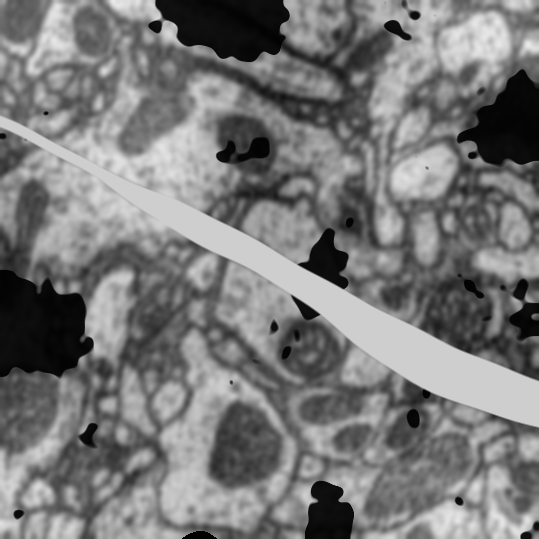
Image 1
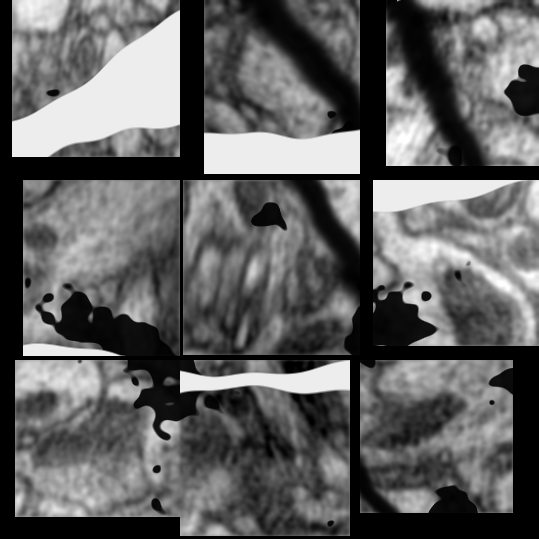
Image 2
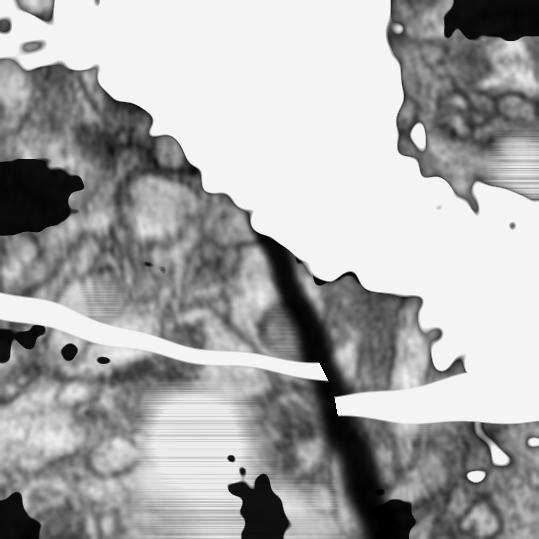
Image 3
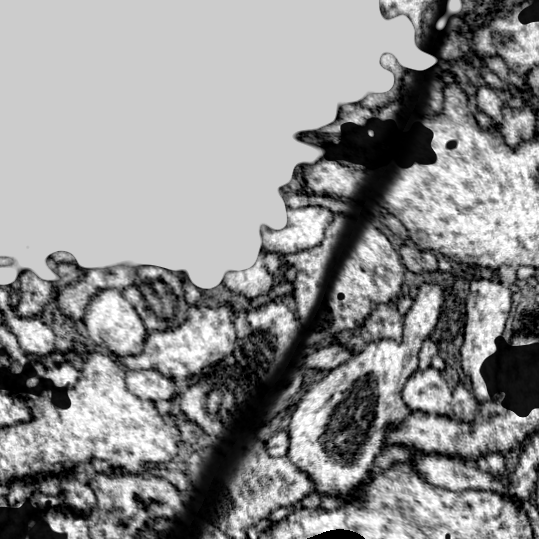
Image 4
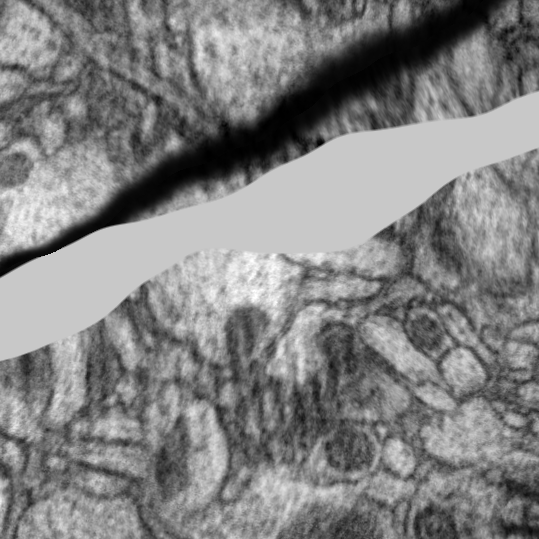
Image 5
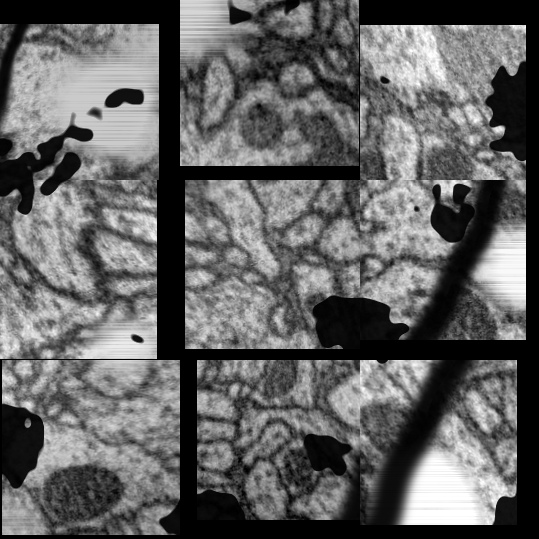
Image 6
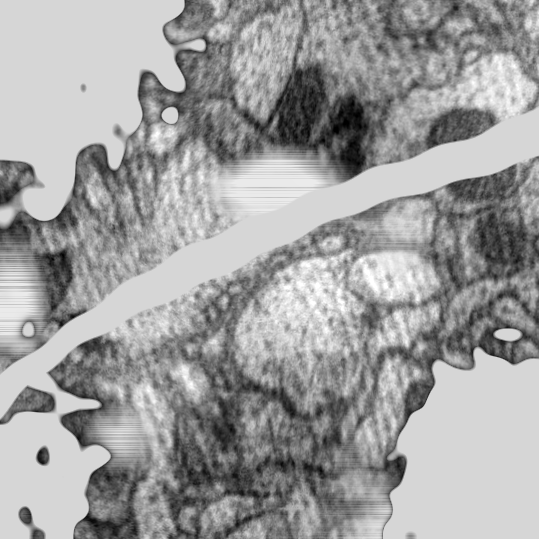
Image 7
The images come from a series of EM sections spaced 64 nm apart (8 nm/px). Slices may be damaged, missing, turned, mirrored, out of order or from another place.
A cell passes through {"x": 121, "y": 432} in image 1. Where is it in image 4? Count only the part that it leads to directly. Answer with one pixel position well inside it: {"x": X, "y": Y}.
{"x": 464, "y": 404}

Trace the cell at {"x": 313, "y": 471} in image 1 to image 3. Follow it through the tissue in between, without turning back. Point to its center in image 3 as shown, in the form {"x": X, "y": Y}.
{"x": 322, "y": 498}

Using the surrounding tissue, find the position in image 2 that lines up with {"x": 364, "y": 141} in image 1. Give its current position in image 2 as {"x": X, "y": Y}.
{"x": 340, "y": 2}

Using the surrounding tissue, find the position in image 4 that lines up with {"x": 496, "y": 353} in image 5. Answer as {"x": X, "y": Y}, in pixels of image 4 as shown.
{"x": 69, "y": 284}

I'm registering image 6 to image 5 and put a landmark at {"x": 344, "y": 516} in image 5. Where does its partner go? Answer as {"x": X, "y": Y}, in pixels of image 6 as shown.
{"x": 471, "y": 290}

